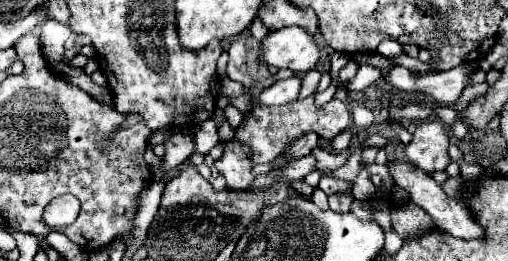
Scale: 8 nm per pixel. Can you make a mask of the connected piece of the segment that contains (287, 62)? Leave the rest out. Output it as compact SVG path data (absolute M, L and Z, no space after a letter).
M300 26L270 32L260 42L260 52L260 60L266 66L290 68L296 74L312 70L320 58L320 48L316 46L314 38Z

